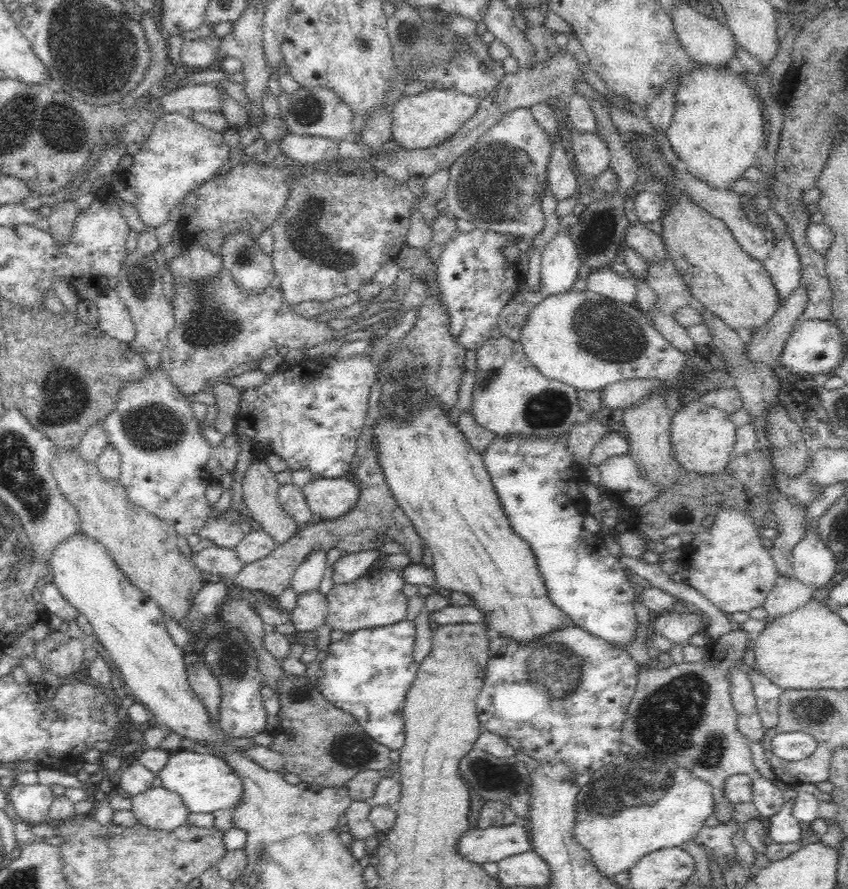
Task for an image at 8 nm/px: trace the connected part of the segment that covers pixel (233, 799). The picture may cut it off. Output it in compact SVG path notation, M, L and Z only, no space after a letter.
M182 749L170 752L168 763L158 777L166 790L182 797L190 813L213 814L216 810L234 810L236 804L242 802L242 779L216 755L197 754Z

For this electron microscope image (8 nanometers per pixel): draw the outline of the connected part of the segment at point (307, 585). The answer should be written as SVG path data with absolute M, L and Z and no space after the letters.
M324 549L312 551L304 559L304 562L297 567L289 586L297 595L315 591L319 588L324 570L328 568L326 553Z

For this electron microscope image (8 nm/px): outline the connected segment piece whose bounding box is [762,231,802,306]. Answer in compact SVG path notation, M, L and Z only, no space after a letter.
M790 231L784 232L774 242L774 250L763 261L778 291L781 306L783 300L801 284L802 264Z

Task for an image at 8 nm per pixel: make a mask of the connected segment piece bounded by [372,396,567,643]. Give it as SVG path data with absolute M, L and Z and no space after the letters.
M436 396L424 399L418 412L413 415L379 416L372 426L372 440L390 493L424 540L424 546L430 548L434 561L431 567L436 573L437 584L449 592L468 595L474 607L484 611L488 639L506 636L518 643L525 643L558 630L564 624L567 616L549 598L535 554L509 525L487 473L483 455L470 445L464 433L450 421Z

